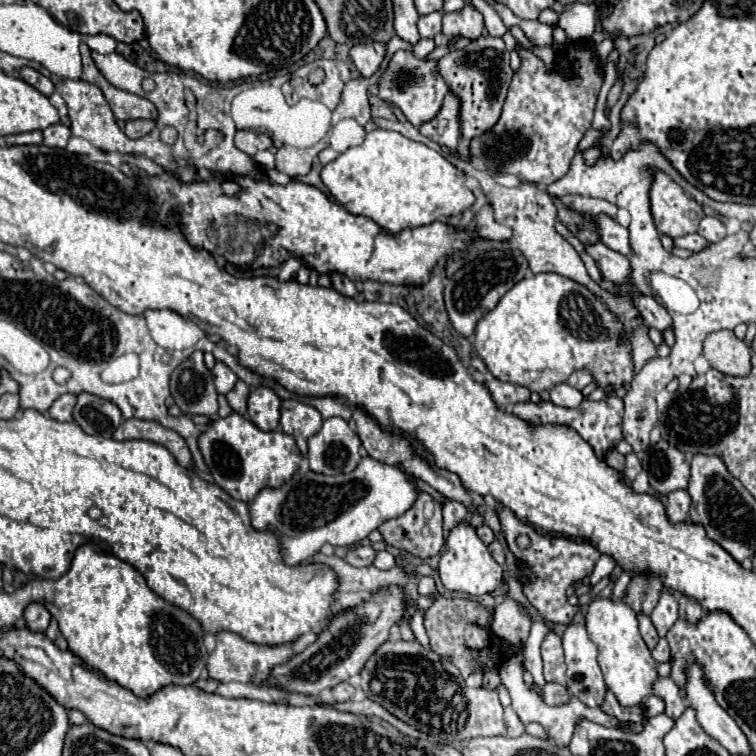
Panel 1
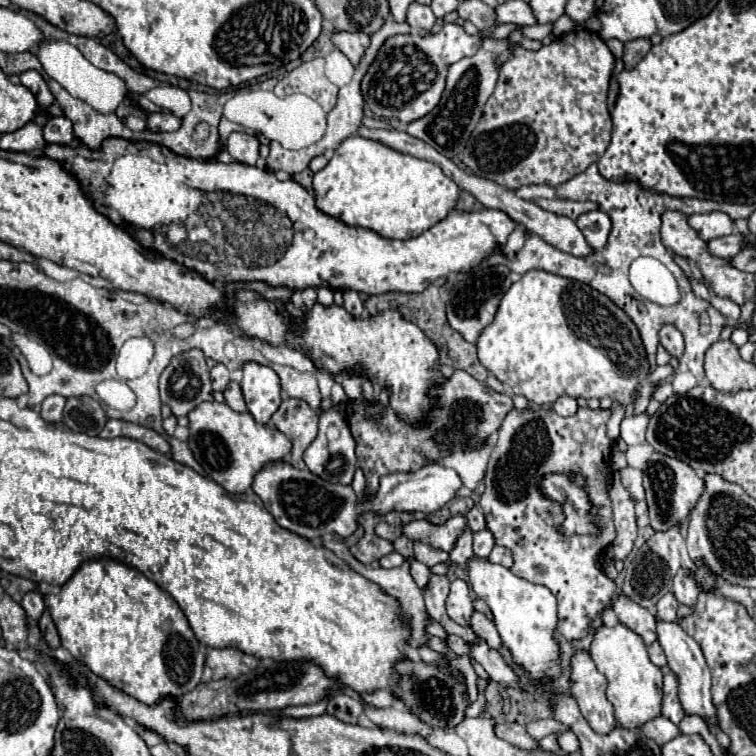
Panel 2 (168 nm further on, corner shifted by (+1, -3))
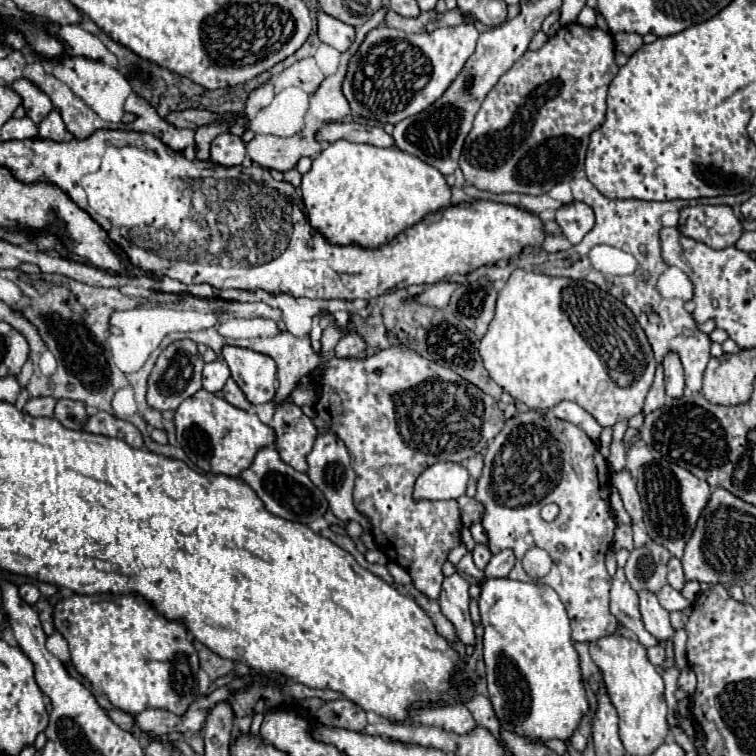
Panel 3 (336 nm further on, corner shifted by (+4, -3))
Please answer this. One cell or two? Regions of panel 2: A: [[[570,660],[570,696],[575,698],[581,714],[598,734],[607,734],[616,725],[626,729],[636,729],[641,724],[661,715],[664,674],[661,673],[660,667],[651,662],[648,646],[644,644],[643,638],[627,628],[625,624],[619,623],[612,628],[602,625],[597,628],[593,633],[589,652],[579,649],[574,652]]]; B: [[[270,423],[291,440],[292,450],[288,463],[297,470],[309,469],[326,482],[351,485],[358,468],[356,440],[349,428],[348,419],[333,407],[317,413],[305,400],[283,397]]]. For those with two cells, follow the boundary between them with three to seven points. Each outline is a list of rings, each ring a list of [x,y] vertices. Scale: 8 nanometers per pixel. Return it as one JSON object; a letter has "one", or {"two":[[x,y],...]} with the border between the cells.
{"A":{"two":[[589,652],[596,668],[606,679],[605,696],[613,708],[616,724]]},"B":{"two":[[318,413],[316,435],[301,456],[306,468]]}}

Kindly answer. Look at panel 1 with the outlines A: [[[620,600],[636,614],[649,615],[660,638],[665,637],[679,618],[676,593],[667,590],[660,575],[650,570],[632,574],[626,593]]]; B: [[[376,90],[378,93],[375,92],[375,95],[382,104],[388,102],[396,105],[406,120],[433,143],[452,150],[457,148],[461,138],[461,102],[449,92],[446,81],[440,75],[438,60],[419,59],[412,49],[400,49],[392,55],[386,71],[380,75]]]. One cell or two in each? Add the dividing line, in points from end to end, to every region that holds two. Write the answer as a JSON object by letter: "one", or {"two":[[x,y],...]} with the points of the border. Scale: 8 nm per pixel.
{"A":{"two":[[666,590],[659,595],[650,615]]},"B":{"two":[[449,92],[443,97],[436,114],[429,120],[425,120],[418,127]]}}

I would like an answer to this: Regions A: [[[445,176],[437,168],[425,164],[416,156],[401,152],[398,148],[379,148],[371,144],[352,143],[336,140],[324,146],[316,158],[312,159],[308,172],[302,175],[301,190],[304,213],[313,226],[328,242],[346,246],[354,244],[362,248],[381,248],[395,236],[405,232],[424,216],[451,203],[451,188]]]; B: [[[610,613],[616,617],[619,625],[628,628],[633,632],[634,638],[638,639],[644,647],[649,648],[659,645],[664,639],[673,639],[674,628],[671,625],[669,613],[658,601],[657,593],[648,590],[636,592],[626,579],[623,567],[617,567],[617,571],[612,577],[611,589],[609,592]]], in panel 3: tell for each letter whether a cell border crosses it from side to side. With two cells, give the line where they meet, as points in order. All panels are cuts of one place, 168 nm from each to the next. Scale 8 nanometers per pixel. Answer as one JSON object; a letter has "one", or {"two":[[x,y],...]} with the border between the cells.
{"A":"one","B":{"two":[[638,593],[640,621],[659,642]]}}

